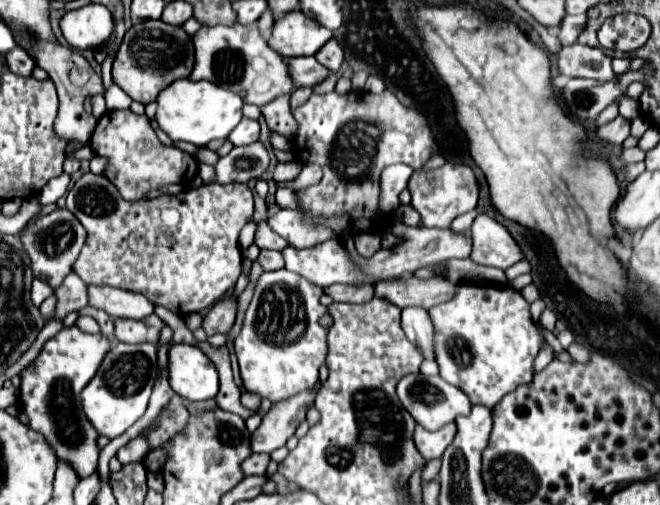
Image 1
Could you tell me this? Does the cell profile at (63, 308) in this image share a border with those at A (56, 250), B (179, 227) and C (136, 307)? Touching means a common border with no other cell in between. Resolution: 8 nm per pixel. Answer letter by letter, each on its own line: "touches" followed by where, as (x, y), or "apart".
A: touches (62, 281)
B: touches (80, 278)
C: touches (87, 295)

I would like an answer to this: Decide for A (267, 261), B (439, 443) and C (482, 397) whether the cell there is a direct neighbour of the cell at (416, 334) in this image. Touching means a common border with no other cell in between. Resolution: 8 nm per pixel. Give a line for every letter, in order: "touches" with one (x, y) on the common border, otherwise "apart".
A: apart
B: apart
C: touches (433, 335)

